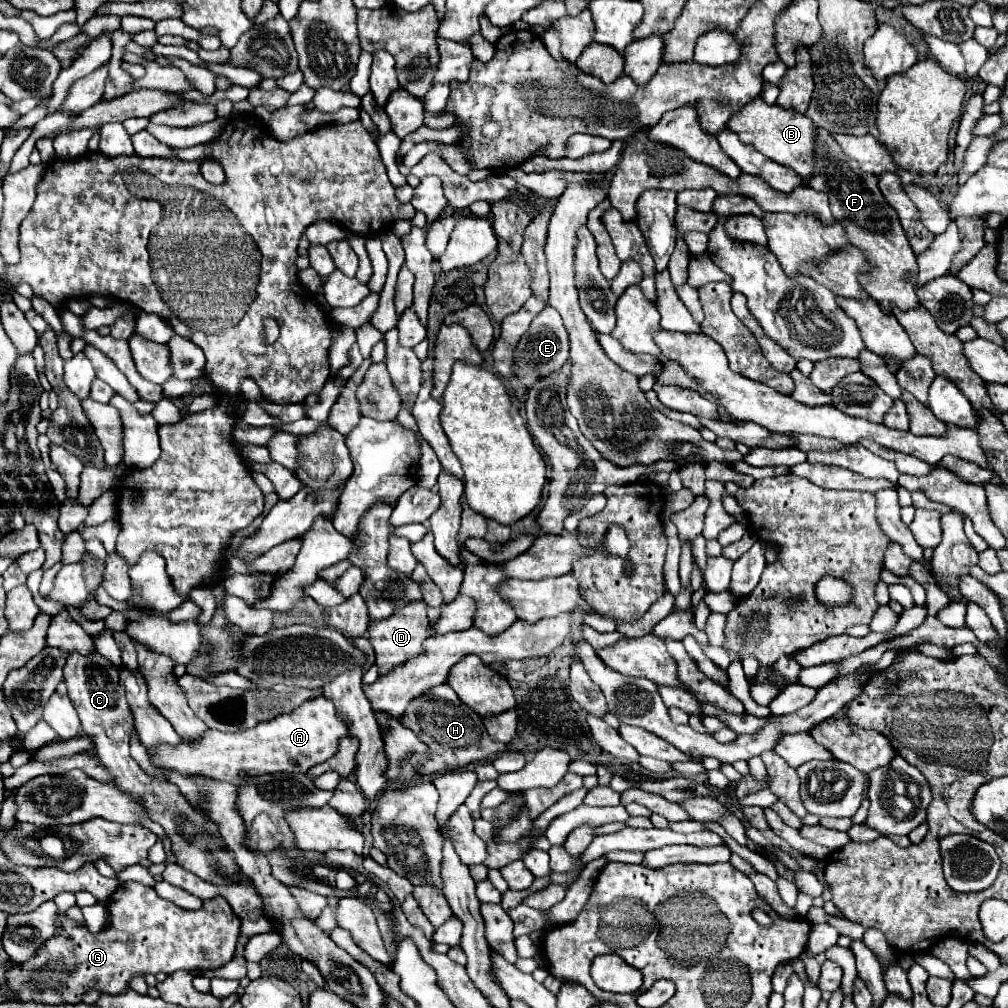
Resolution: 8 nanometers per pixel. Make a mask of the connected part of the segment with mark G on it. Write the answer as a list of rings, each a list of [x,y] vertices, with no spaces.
[[[125,882],[119,884],[105,906],[109,922],[99,934],[91,934],[87,926],[79,926],[65,914],[59,914],[59,932],[51,936],[33,958],[11,964],[5,972],[5,982],[15,992],[15,998],[9,1000],[79,1004],[81,998],[95,988],[101,988],[105,994],[121,994],[131,988],[131,980],[139,974],[217,970],[235,956],[239,920],[221,896],[205,900],[199,910],[191,912],[159,898],[157,892],[145,884]]]

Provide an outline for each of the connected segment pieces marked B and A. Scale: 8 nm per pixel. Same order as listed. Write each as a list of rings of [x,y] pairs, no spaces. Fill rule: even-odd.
[[[755,98],[755,102],[749,102],[739,114],[735,114],[735,118],[731,118],[727,128],[735,130],[741,142],[755,146],[755,150],[759,150],[773,162],[797,172],[805,186],[811,182],[813,164],[815,164],[813,150],[817,146],[817,128],[811,122],[811,118],[803,114],[795,114],[791,110],[783,110],[775,104],[769,106],[765,104],[763,98]]]
[[[319,696],[319,698],[303,702],[303,706],[295,708],[291,714],[283,714],[279,718],[273,718],[271,722],[261,722],[259,726],[255,726],[251,730],[233,732],[233,734],[211,730],[211,734],[207,734],[207,738],[203,738],[203,742],[199,742],[199,746],[187,746],[187,742],[183,742],[183,746],[179,746],[179,750],[163,750],[163,754],[159,754],[161,758],[151,758],[151,764],[155,766],[155,762],[163,762],[165,766],[175,766],[175,770],[187,770],[187,772],[197,772],[197,774],[211,776],[211,778],[223,778],[225,782],[243,786],[243,782],[247,778],[255,778],[261,774],[307,772],[311,766],[331,758],[337,750],[337,740],[343,736],[347,736],[345,722],[335,714],[333,702],[327,702],[323,696]]]

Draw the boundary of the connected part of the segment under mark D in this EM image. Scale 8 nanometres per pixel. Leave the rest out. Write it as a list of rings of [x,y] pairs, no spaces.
[[[411,602],[407,610],[399,610],[399,614],[393,614],[391,618],[377,622],[375,626],[369,626],[369,640],[375,650],[375,664],[379,666],[379,674],[387,676],[393,668],[405,664],[407,660],[425,654],[423,642],[429,638],[429,618],[427,618],[427,604],[425,602]]]

